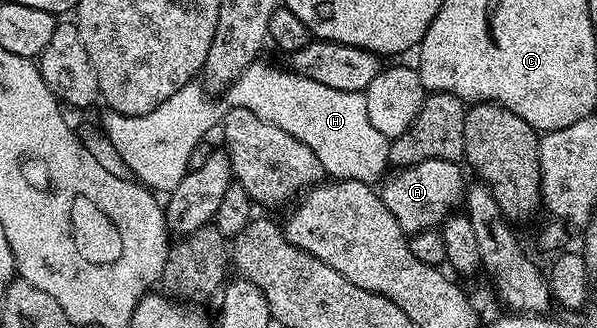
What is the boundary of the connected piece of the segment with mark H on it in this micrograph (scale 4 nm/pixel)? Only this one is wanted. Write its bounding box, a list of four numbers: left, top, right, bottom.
[232,63,390,185]

